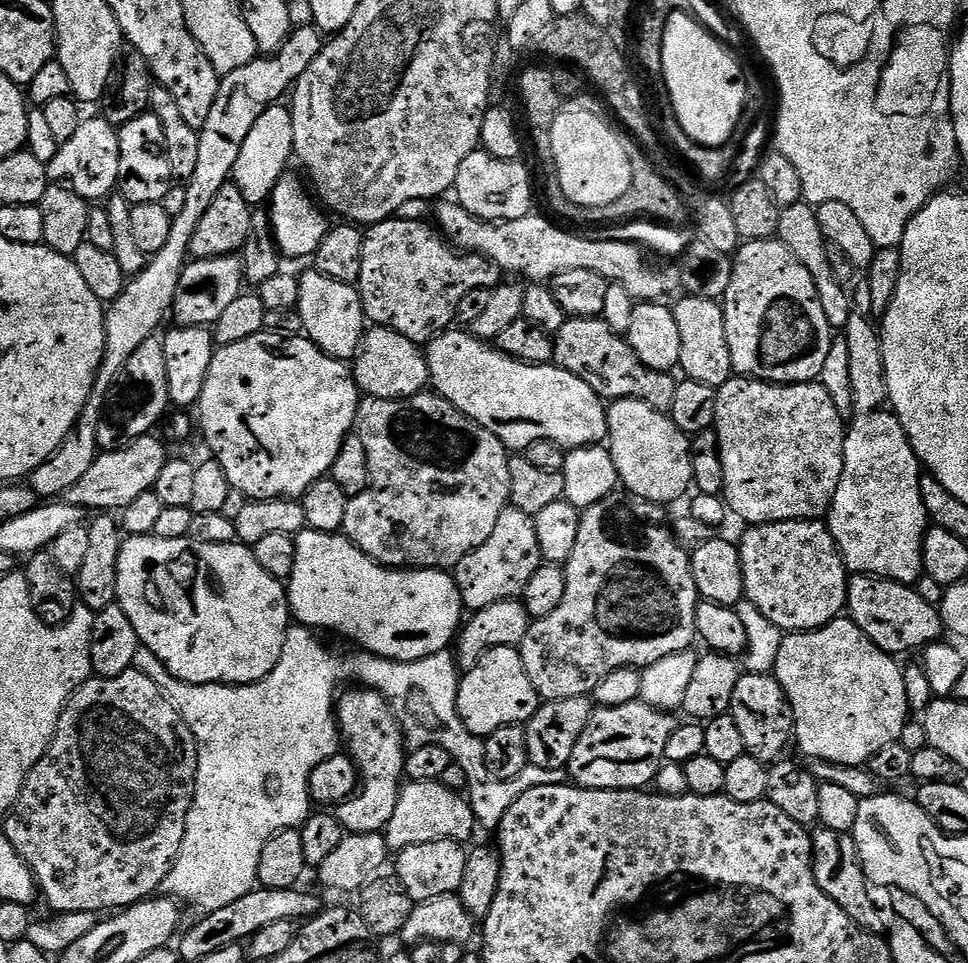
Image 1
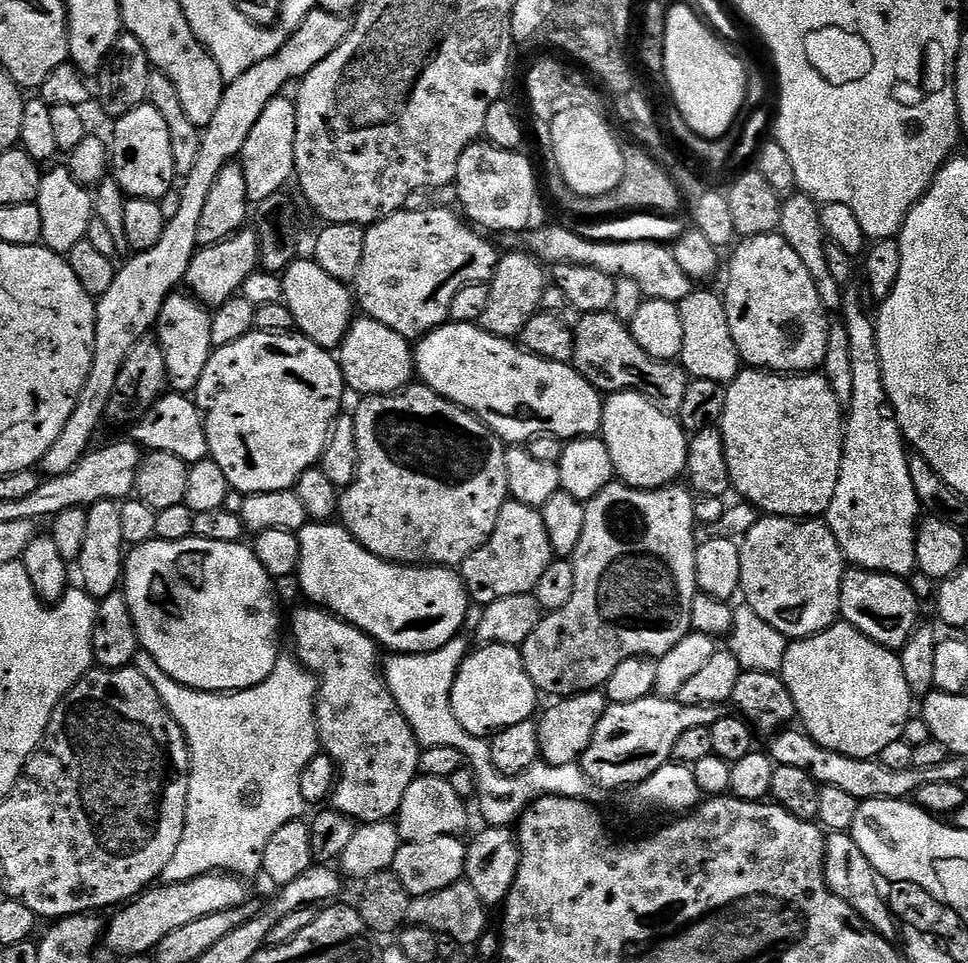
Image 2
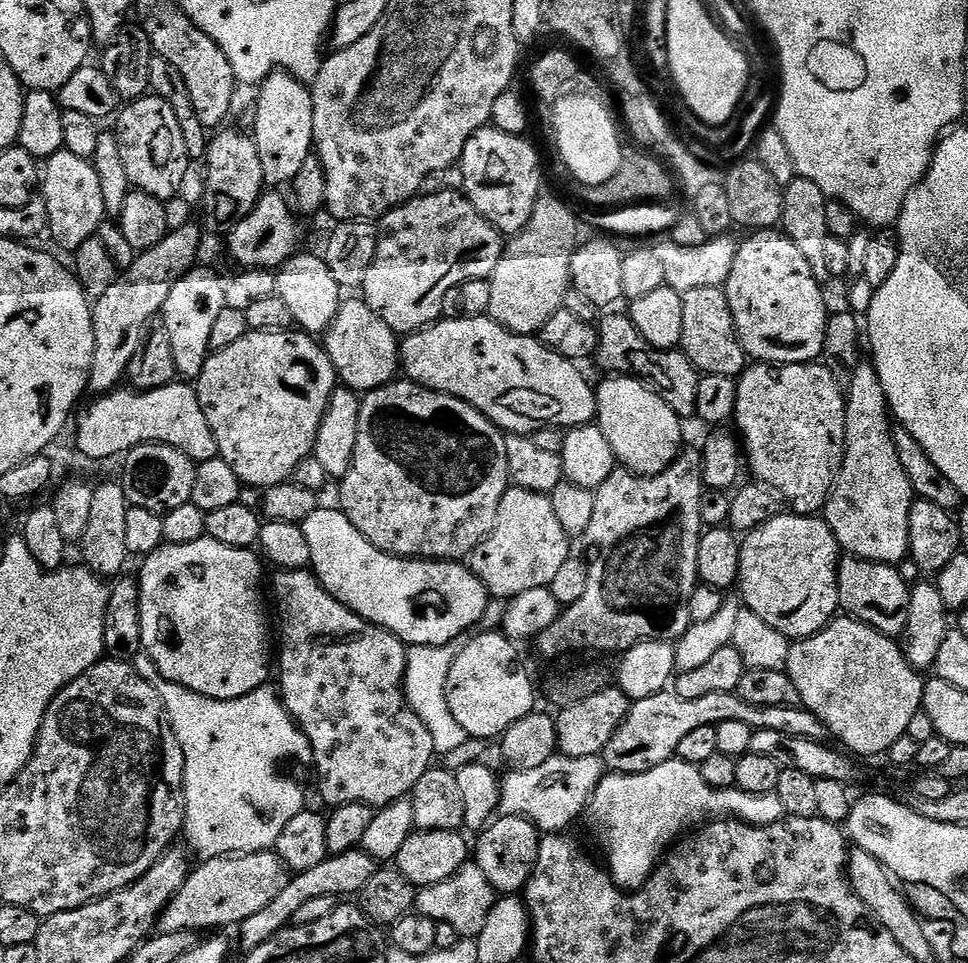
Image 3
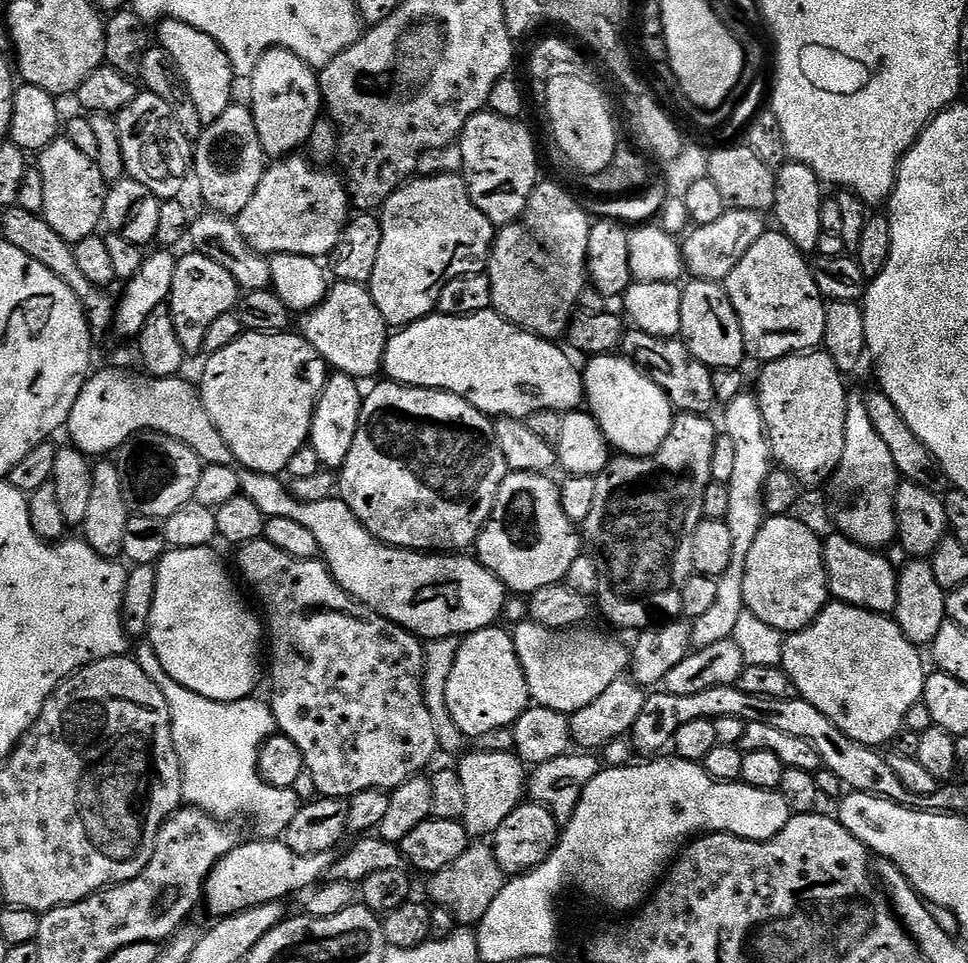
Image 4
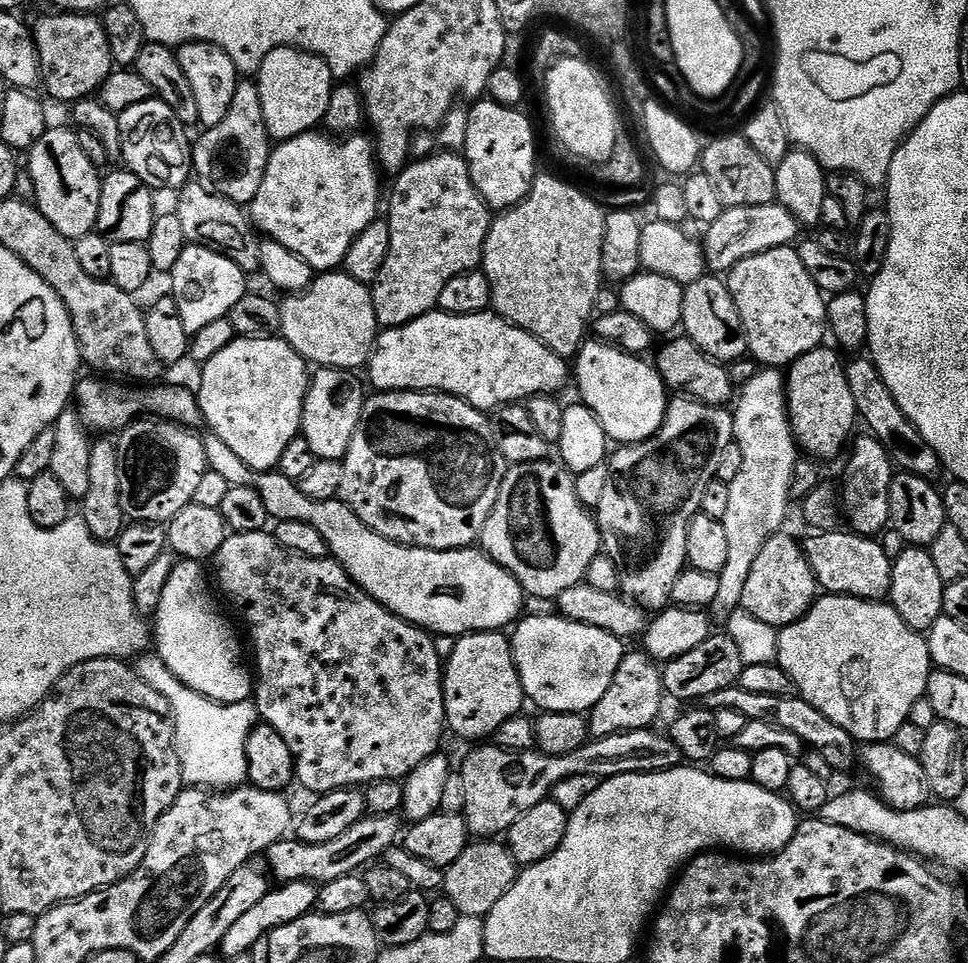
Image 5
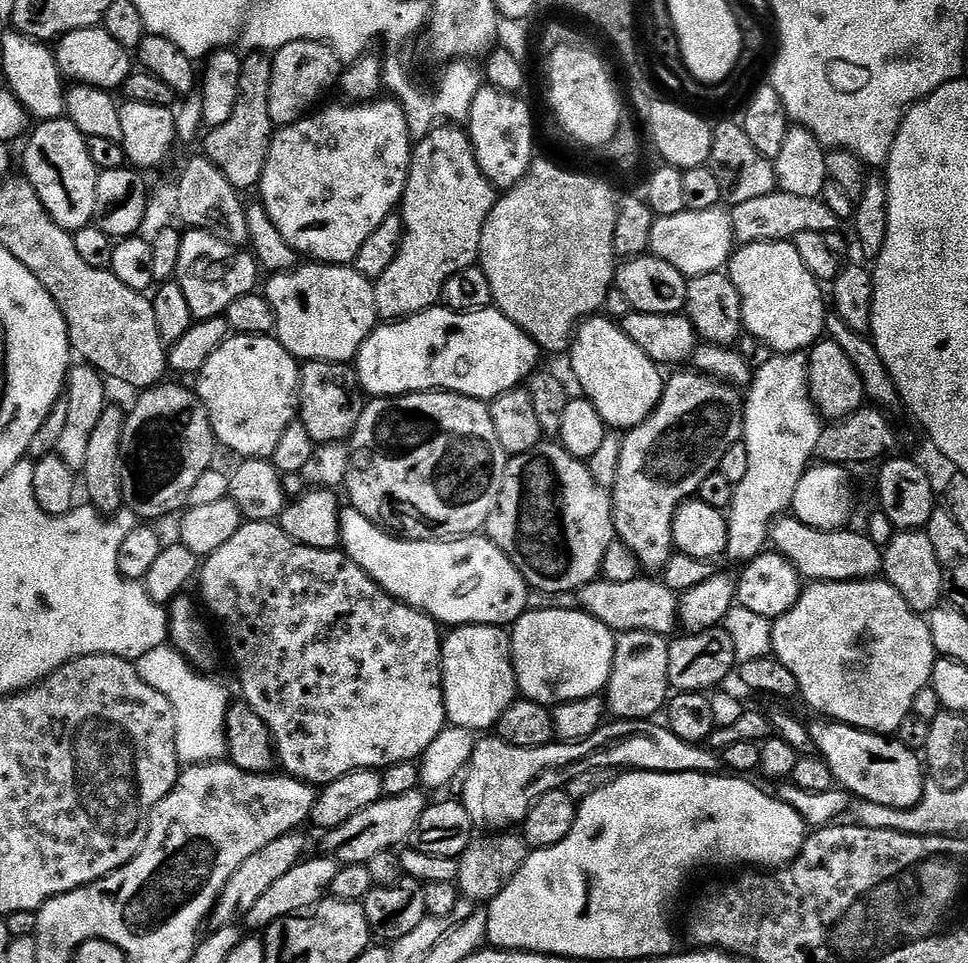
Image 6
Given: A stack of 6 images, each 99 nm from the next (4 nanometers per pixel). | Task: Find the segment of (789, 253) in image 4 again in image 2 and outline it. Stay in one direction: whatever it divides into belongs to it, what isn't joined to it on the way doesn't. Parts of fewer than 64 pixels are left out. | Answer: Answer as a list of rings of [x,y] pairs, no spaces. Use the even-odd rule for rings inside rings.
[[[779,234],[750,236],[741,239],[731,249],[731,252],[732,261],[729,264],[727,261],[726,264],[726,272],[728,268],[728,285],[722,288],[722,295],[724,297],[724,305],[726,306],[726,318],[730,322],[730,334],[734,334],[734,346],[738,346],[741,361],[745,365],[754,368],[781,374],[808,374],[813,370],[819,369],[823,365],[824,355],[826,354],[826,342],[828,341],[828,329],[830,327],[829,313],[820,300],[818,286],[814,286],[814,278],[810,278],[810,270],[806,270],[806,266],[802,266],[802,258],[798,258],[798,254],[794,254],[794,250],[790,247],[790,242],[786,242],[784,237]]]

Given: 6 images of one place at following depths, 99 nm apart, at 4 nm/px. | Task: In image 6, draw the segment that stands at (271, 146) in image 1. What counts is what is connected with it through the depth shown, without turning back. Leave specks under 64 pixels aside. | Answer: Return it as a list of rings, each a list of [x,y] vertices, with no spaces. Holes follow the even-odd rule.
[[[313,40],[290,42],[278,49],[272,56],[270,78],[270,118],[273,125],[293,124],[309,115],[321,103],[320,96],[326,95],[331,88],[333,91],[341,68],[336,55],[324,44]]]

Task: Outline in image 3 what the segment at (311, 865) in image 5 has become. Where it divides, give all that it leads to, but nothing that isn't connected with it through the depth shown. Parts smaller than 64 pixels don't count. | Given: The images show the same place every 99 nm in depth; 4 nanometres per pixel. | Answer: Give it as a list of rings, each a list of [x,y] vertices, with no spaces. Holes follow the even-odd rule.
[[[272,850],[251,852],[245,856],[239,854],[235,856],[219,856],[213,860],[197,863],[197,865],[197,868],[195,865],[194,870],[189,871],[182,890],[178,890],[178,894],[174,894],[169,904],[164,907],[164,912],[160,915],[158,921],[159,931],[166,934],[178,934],[179,932],[204,934],[209,930],[228,930],[224,928],[230,927],[231,924],[232,927],[239,926],[246,918],[258,914],[258,910],[263,910],[266,906],[270,906],[270,902],[274,902],[274,898],[278,898],[278,894],[282,894],[282,890],[286,890],[290,879],[288,869],[285,868],[280,861],[280,857]]]

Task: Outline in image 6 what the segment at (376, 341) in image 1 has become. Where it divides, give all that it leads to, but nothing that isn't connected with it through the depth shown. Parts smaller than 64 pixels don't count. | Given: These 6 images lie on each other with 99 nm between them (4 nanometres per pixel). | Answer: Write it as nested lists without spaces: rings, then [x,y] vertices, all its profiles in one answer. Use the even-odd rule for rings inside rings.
[[[304,262],[291,272],[277,272],[267,279],[268,285],[262,288],[262,292],[267,296],[276,319],[274,335],[297,361],[339,364],[355,361],[362,342],[366,342],[378,326],[373,281],[362,278],[355,267]]]

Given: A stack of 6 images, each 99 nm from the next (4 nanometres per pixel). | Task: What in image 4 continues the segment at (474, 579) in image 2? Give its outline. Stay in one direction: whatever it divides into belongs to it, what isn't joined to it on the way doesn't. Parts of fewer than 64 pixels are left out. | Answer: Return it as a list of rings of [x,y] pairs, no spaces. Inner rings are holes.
[[[509,472],[498,486],[494,510],[474,545],[475,559],[503,582],[509,593],[531,594],[567,581],[574,558],[582,555],[582,536],[562,510],[557,481],[541,472]]]

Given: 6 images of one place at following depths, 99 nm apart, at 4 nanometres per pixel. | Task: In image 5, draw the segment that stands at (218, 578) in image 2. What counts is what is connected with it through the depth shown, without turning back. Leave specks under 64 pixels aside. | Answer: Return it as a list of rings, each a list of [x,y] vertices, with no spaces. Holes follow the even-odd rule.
[[[180,560],[174,566],[166,590],[162,592],[162,602],[158,602],[158,610],[154,613],[154,652],[186,687],[198,694],[216,704],[247,704],[254,696],[254,676],[249,665],[248,668],[244,665],[244,648],[235,626],[224,617],[223,610],[216,605],[208,589],[204,568],[205,565],[198,560]]]

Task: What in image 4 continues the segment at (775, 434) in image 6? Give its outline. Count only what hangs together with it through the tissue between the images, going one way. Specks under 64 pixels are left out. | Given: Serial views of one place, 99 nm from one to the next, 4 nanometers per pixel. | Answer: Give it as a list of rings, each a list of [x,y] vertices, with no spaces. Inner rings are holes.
[[[742,394],[734,398],[734,402],[727,404],[723,412],[722,432],[733,440],[735,451],[734,475],[728,483],[730,514],[727,518],[733,555],[730,558],[730,566],[726,566],[726,570],[718,578],[718,598],[713,608],[707,614],[702,614],[702,618],[691,621],[692,648],[696,650],[714,646],[714,642],[730,640],[734,634],[734,625],[746,610],[742,594],[742,581],[746,578],[746,554],[750,554],[751,548],[754,547],[754,538],[758,538],[758,530],[765,522],[764,487],[768,475],[774,471],[768,431],[755,395]]]

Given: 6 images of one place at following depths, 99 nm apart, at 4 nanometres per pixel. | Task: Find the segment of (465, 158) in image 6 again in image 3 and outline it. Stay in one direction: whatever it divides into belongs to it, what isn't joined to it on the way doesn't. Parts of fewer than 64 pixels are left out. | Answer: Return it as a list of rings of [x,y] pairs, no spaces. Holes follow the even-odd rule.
[[[463,191],[434,193],[429,196],[417,195],[404,204],[387,212],[382,217],[384,232],[379,233],[374,260],[366,270],[362,299],[397,334],[411,334],[442,317],[442,298],[447,292],[467,280],[487,280],[498,262],[504,257],[505,237],[487,220],[474,210],[474,206]]]

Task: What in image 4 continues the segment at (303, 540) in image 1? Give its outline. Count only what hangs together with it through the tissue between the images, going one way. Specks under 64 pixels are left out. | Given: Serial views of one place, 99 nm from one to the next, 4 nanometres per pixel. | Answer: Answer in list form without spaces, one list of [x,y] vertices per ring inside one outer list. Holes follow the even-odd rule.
[[[247,470],[239,475],[240,495],[250,498],[258,510],[278,518],[294,518],[294,522],[314,534],[320,556],[342,590],[415,636],[428,640],[463,638],[470,632],[493,627],[503,614],[503,582],[471,555],[425,554],[392,548],[369,534],[342,499],[298,502],[280,476]]]

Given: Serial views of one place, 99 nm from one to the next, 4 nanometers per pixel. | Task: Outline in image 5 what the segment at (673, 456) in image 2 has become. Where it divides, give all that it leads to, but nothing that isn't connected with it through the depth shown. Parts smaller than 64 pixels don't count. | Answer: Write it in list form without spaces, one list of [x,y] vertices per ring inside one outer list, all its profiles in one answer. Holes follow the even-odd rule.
[[[599,338],[585,342],[574,358],[574,384],[576,380],[580,387],[579,399],[602,422],[609,441],[620,446],[649,440],[662,426],[668,409],[669,389],[664,387],[655,367],[646,361]]]

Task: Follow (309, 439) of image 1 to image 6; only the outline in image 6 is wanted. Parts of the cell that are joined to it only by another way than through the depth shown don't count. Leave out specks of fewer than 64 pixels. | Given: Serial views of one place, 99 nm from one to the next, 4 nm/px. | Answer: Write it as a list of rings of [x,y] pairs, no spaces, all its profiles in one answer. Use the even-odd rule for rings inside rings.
[[[229,335],[214,354],[210,354],[210,362],[202,366],[194,391],[204,404],[206,414],[210,418],[212,433],[216,435],[216,443],[221,449],[229,448],[237,452],[237,457],[249,460],[266,460],[272,457],[279,439],[286,431],[286,426],[294,423],[298,416],[300,398],[301,365],[295,356],[291,356],[275,335],[238,336]]]

